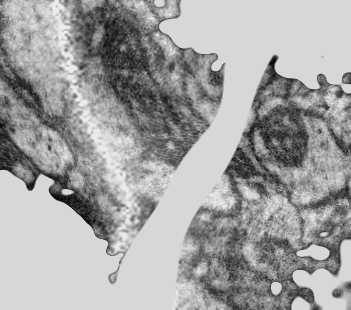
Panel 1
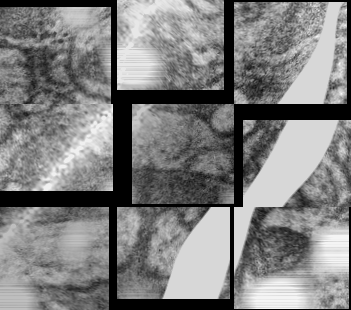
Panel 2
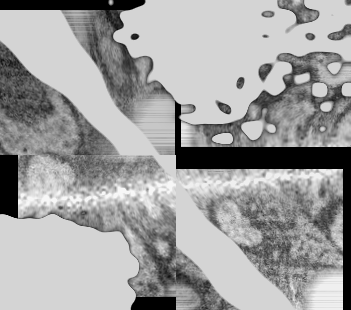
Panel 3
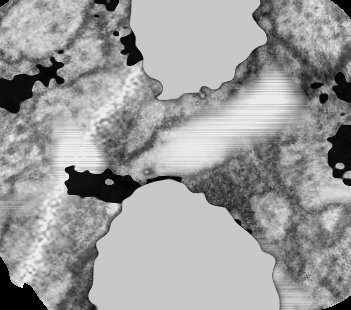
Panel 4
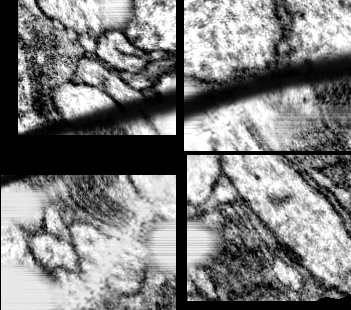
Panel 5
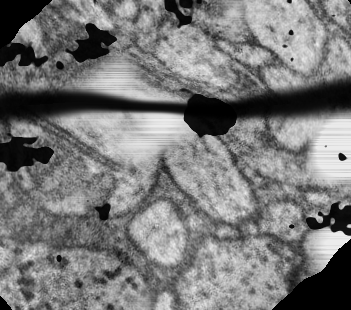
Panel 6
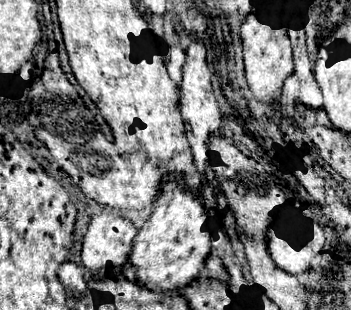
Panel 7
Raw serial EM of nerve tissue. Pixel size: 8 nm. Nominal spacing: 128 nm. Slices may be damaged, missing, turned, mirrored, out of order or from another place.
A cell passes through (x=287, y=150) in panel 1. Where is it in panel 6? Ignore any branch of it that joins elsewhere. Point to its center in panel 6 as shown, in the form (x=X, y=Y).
(x=189, y=53)

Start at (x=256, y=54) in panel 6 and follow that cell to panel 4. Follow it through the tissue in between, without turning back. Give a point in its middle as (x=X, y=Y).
(x=83, y=54)

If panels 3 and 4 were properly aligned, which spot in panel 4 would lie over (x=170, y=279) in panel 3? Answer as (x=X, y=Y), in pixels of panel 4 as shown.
(x=304, y=96)

